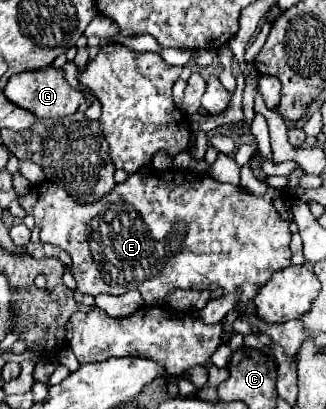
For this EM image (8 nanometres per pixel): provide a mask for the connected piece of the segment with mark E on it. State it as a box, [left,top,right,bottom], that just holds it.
[18,168,306,356]

